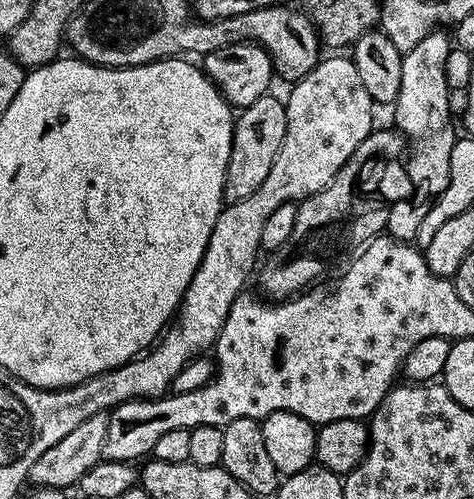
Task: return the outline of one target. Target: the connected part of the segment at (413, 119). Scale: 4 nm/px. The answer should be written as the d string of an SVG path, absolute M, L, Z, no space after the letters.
M444 30L427 33L415 49L401 56L403 77L399 83L397 99L391 104L396 130L407 140L409 159L409 179L413 182L413 196L388 204L387 231L395 239L416 240L419 225L427 217L427 209L434 199L447 189L451 173L451 149L455 132L449 120L449 98L451 92L447 85L447 57L451 50L451 39Z

